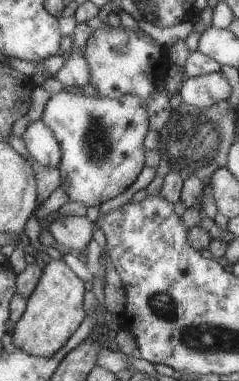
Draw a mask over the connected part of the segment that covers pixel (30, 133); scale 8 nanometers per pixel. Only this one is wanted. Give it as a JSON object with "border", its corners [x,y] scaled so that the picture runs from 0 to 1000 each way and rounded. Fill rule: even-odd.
{"border":[[[172,315],[117,325],[88,367],[134,425],[188,441],[247,441],[255,396],[243,373]]]}

